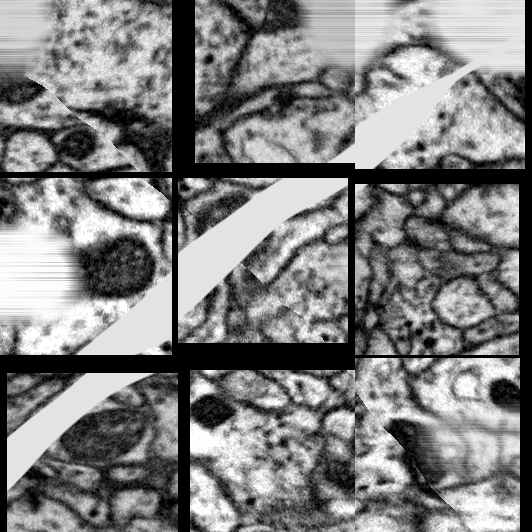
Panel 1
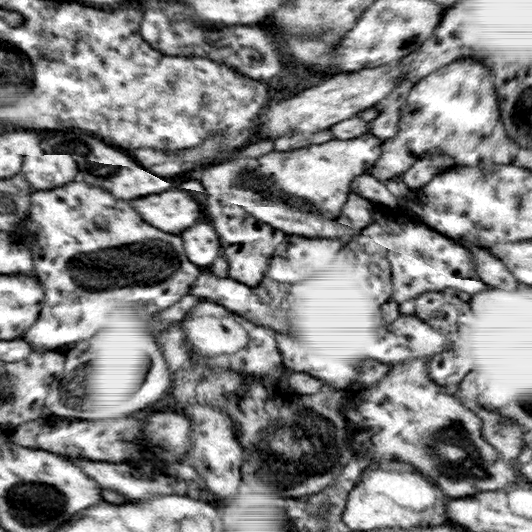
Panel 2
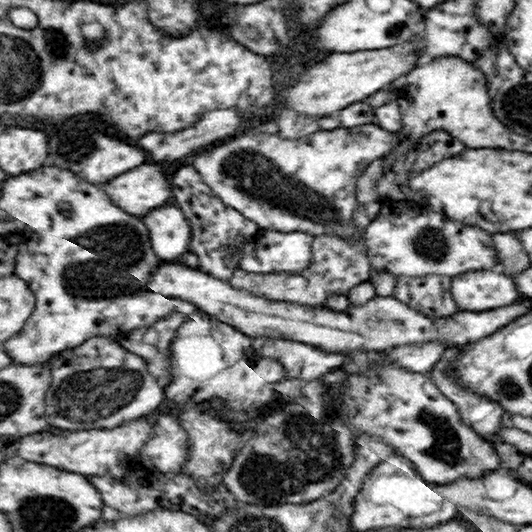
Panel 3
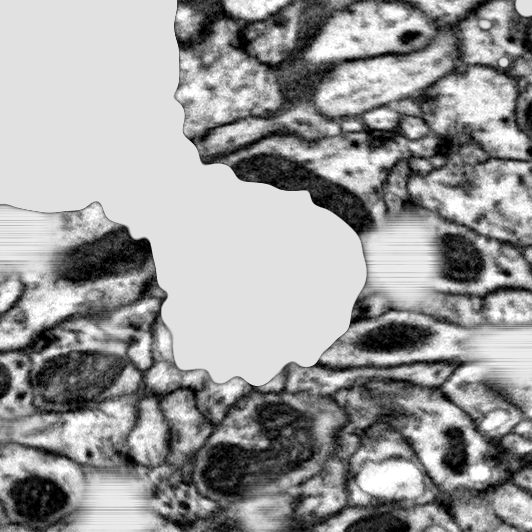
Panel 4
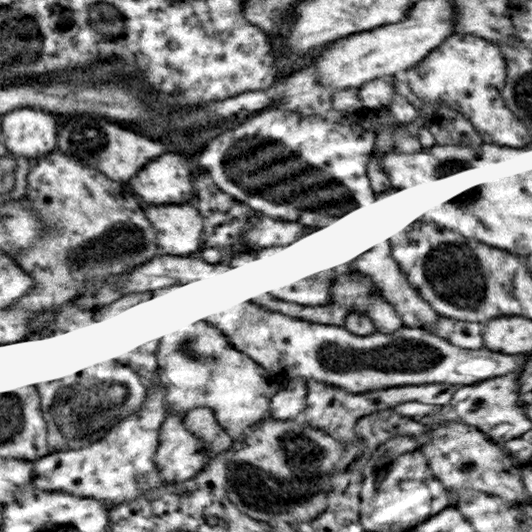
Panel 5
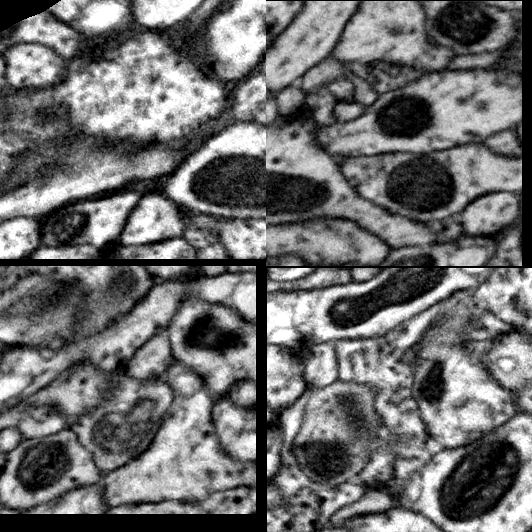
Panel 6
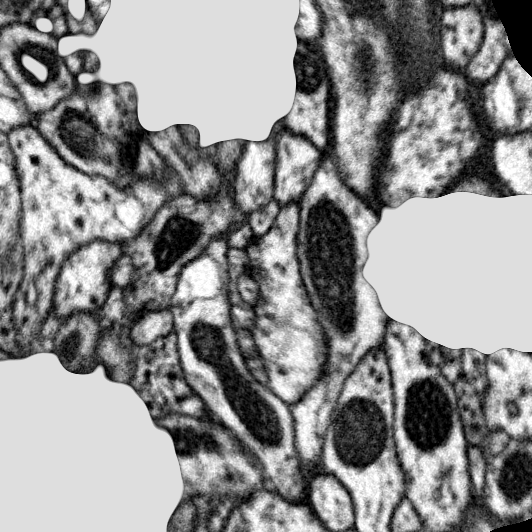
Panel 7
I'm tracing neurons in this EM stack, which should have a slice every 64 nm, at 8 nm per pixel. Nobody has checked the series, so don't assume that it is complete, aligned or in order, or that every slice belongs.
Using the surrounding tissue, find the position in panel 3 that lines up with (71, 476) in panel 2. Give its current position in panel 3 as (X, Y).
(73, 489)

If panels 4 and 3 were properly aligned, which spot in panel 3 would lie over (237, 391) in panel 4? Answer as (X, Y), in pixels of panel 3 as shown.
(262, 401)

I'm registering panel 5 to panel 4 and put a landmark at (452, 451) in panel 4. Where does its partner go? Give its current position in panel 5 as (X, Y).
(462, 461)

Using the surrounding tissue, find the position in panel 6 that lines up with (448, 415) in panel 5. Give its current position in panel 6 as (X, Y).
(479, 323)

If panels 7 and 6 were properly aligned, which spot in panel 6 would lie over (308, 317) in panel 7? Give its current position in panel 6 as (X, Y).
(302, 221)

